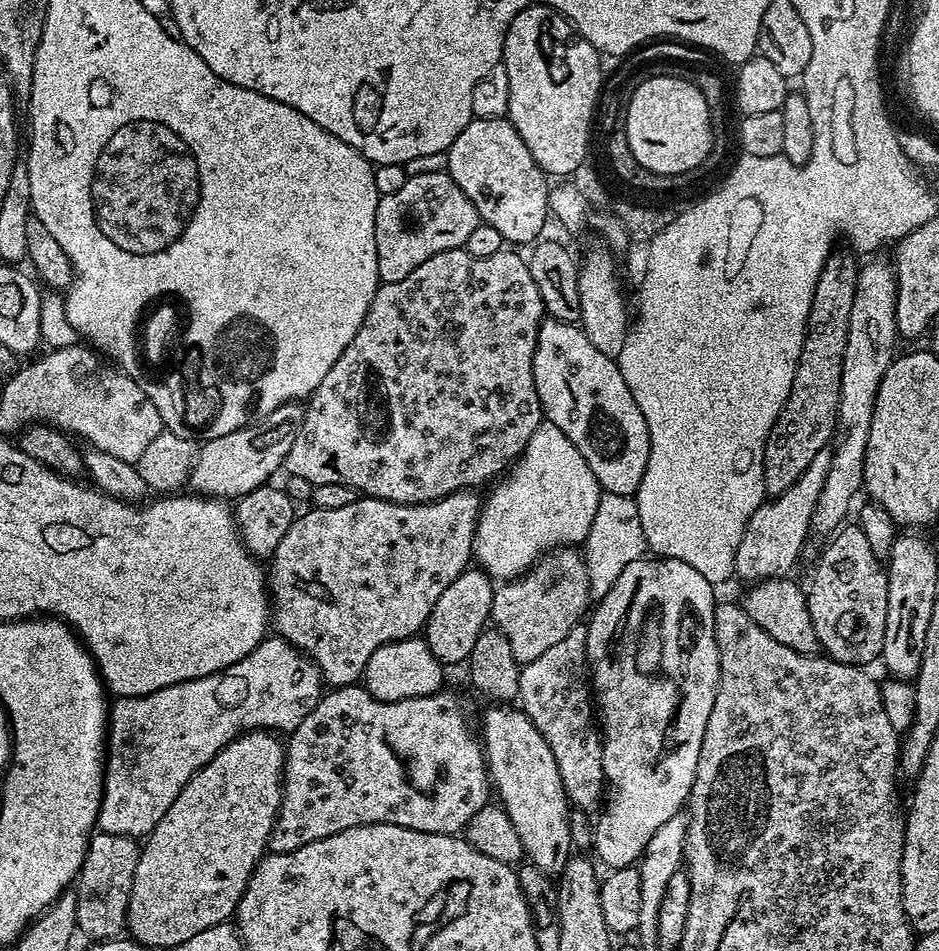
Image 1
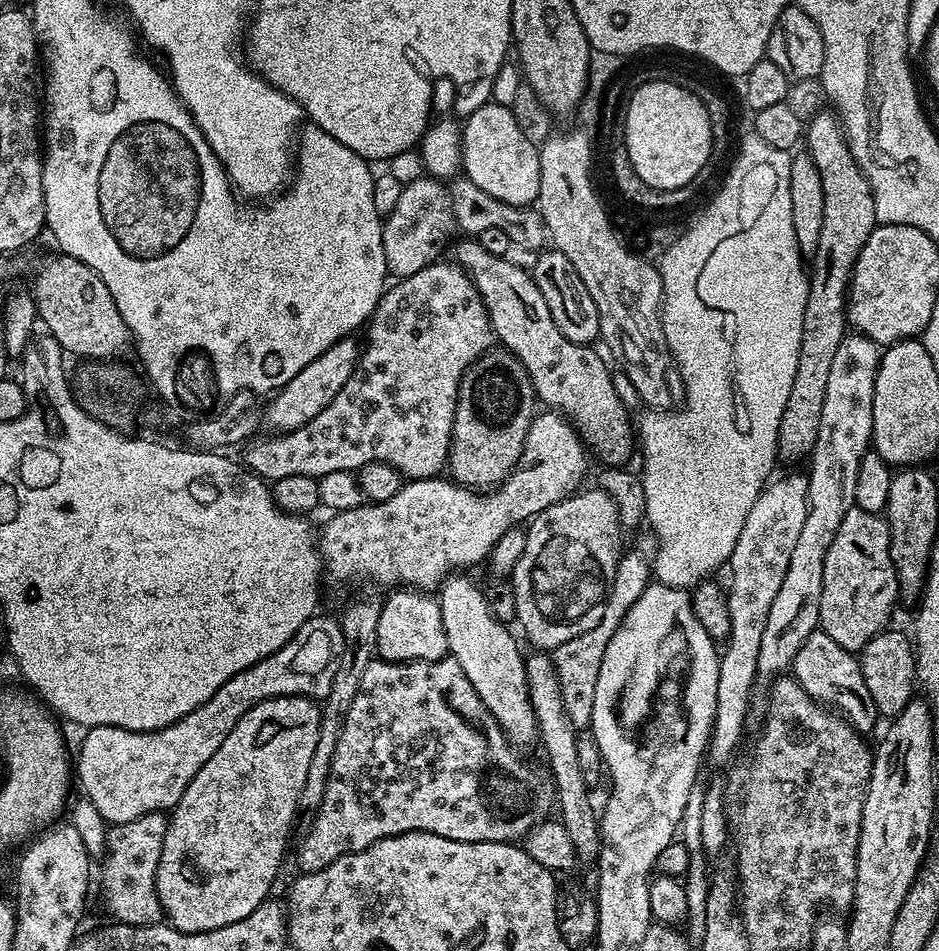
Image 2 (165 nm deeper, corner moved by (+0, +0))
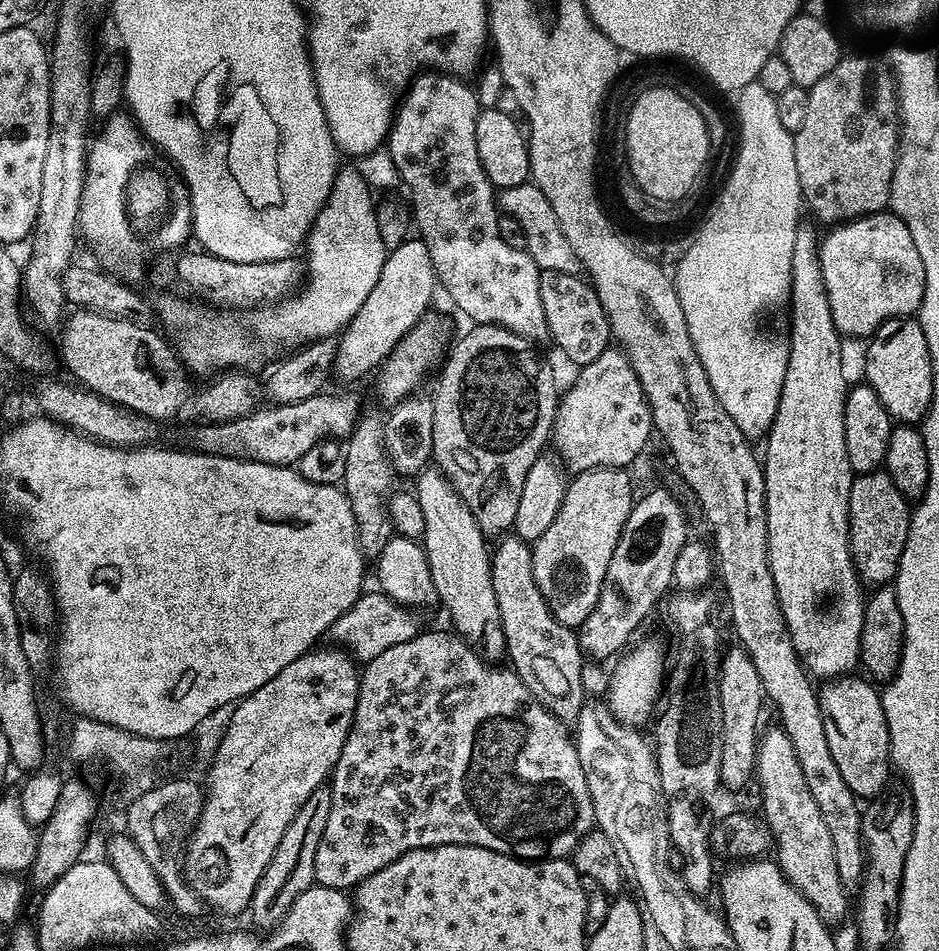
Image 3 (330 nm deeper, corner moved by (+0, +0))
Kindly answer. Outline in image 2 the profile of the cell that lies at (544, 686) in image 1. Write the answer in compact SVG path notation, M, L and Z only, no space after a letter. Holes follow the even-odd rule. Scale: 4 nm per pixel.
M651 530L644 533L632 544L628 553L621 555L616 562L616 576L610 582L608 600L604 604L604 613L598 622L590 630L578 634L578 638L570 638L562 646L558 646L551 653L552 662L556 666L556 681L560 684L560 693L564 699L564 709L574 726L591 725L592 711L594 710L594 686L598 686L598 670L602 666L602 658L606 652L606 646L610 638L620 629L625 614L634 606L653 579L653 564L655 562L657 541Z

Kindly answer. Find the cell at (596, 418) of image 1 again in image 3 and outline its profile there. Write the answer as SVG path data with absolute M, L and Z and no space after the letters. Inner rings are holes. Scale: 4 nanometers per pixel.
M439 70L421 71L413 79L412 83L408 85L402 99L399 101L395 117L392 121L392 129L388 131L386 151L390 154L390 158L394 158L394 166L400 175L400 184L403 187L408 187L408 192L412 195L412 198L410 197L410 207L414 217L414 228L418 233L419 239L423 240L426 247L430 250L430 260L434 262L434 270L436 271L439 287L443 291L444 288L448 291L449 298L472 319L472 322L476 324L497 324L533 342L547 341L549 334L546 318L542 314L542 294L538 294L538 282L540 281L542 269L529 258L525 249L506 246L506 242L502 242L500 237L501 213L498 211L498 192L488 180L486 170L482 170L482 162L478 158L476 119L480 116L481 111L482 107L479 98L476 96L475 87L471 83L468 85L468 82L465 82L461 77Z

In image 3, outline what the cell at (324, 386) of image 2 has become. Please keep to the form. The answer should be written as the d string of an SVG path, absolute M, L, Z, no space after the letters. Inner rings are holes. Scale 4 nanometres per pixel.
M409 238L404 240L397 249L389 251L384 258L382 274L378 274L378 282L374 282L374 290L370 290L366 302L362 302L362 310L358 310L356 317L349 322L339 337L336 346L335 375L340 375L344 380L360 380L367 372L375 373L384 363L385 357L394 350L394 346L398 346L398 342L402 342L404 335L430 311L436 292L438 293L438 281L434 262L430 260L430 250L423 240Z

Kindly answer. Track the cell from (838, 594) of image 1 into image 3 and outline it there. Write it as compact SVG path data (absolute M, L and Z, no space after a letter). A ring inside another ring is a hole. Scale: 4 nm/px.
M887 471L865 472L853 479L848 507L848 543L852 550L852 561L856 563L856 570L865 585L881 586L895 581L896 571L900 568L902 550L906 546L909 519L910 501L900 493L898 486L888 477Z

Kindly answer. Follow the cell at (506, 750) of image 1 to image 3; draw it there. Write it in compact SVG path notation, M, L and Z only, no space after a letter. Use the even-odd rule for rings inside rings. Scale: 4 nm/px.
M429 466L415 477L414 494L418 498L418 506L422 506L422 518L426 518L426 530L422 537L424 553L430 562L431 577L434 578L434 590L439 603L444 603L448 616L452 619L451 627L463 636L485 660L500 662L505 659L504 631L502 618L498 614L498 598L494 598L494 582L492 581L492 558L490 544L484 531L478 526L470 506L454 490L439 467Z

